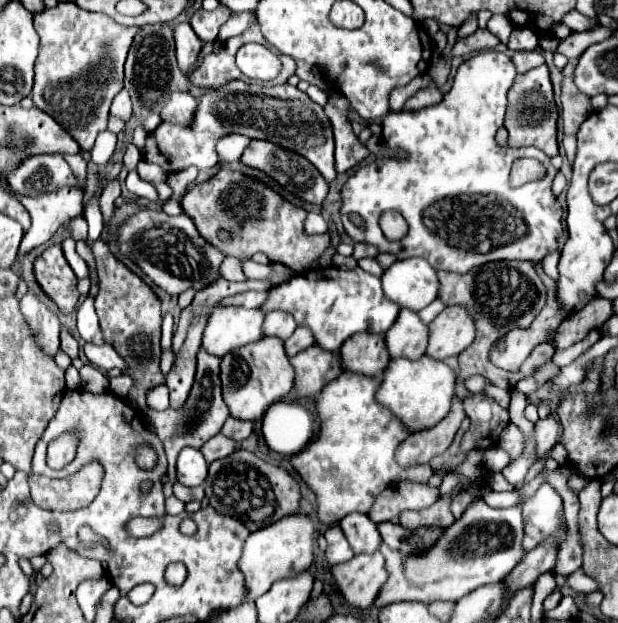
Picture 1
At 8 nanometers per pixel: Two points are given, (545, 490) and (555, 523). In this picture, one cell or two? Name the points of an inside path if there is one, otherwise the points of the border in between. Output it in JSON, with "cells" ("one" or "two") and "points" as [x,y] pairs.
{"cells":"one","points":[[546,507]]}

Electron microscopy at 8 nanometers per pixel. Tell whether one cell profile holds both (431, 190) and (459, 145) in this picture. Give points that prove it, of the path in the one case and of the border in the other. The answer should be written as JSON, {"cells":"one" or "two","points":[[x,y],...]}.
{"cells":"one","points":[[450,162]]}

